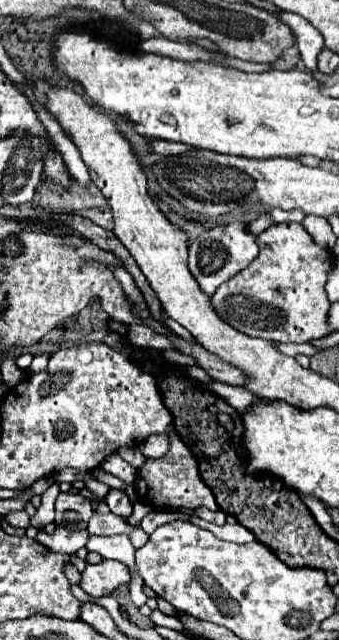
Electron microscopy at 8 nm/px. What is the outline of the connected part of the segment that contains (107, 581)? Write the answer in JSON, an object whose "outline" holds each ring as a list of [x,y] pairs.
{"outline":[[[104,559],[98,565],[86,565],[86,569],[82,571],[82,579],[80,579],[80,587],[94,599],[98,597],[106,597],[112,595],[112,591],[118,585],[126,585],[130,583],[130,571],[124,563],[120,561],[110,561]]]}

